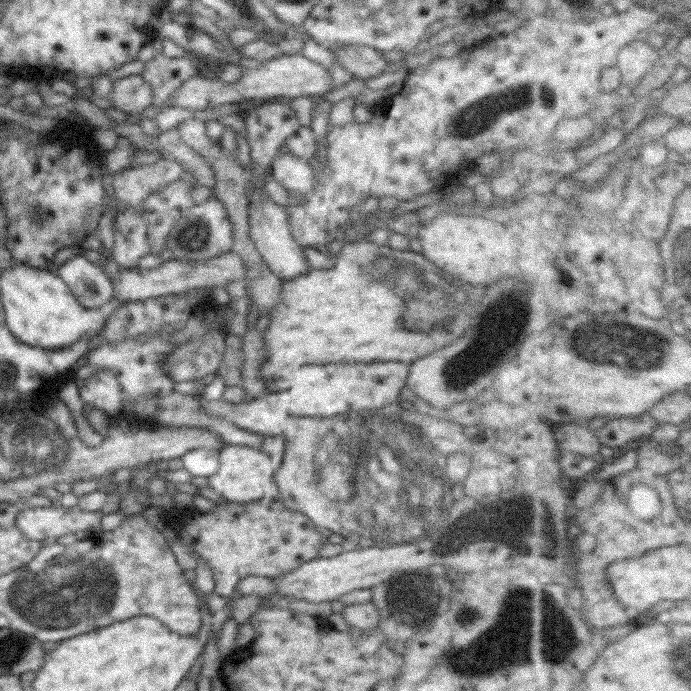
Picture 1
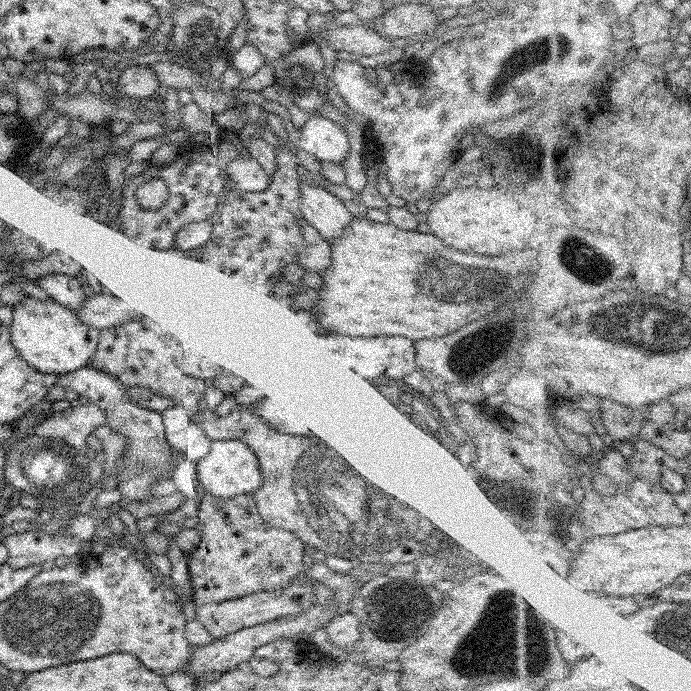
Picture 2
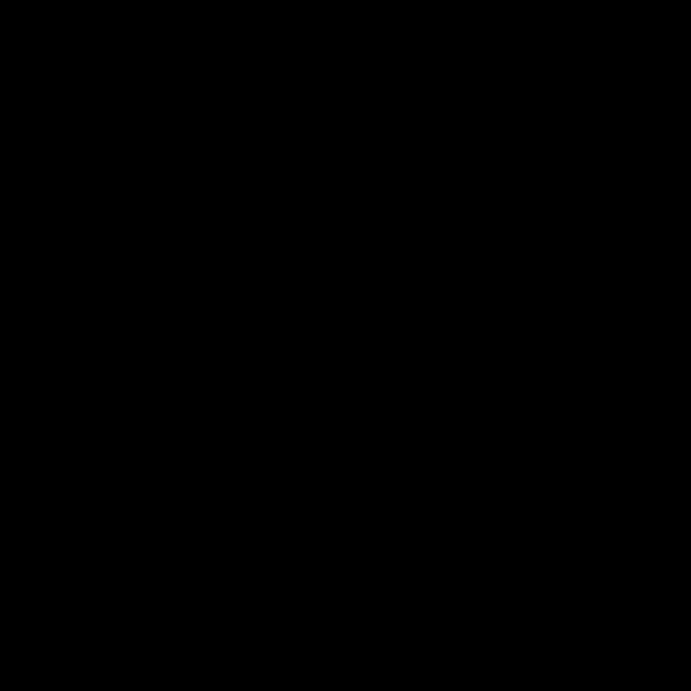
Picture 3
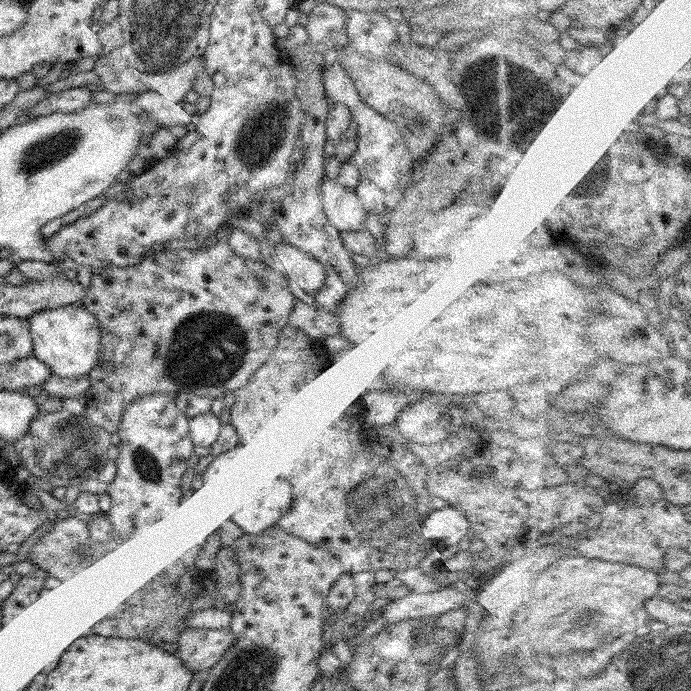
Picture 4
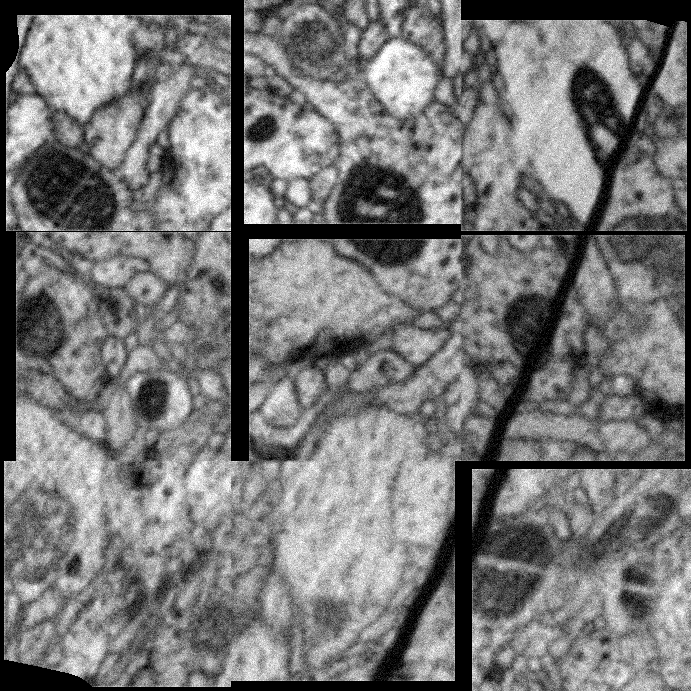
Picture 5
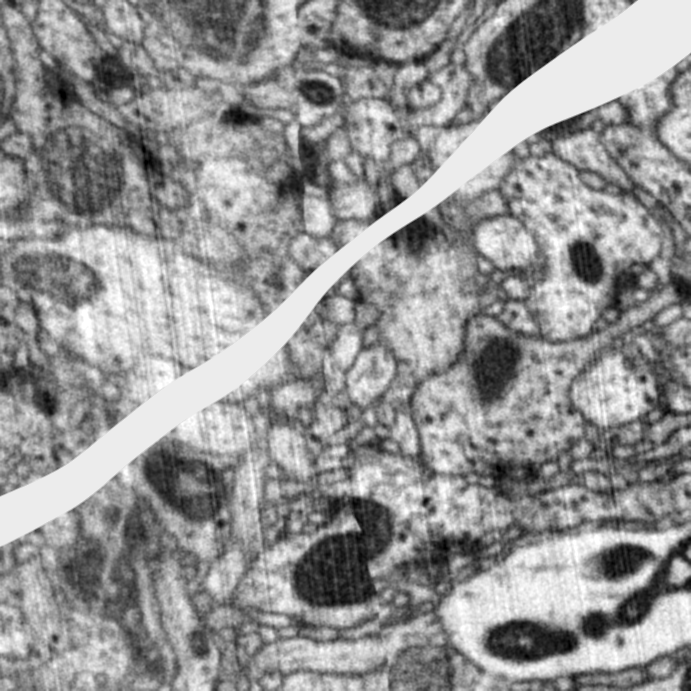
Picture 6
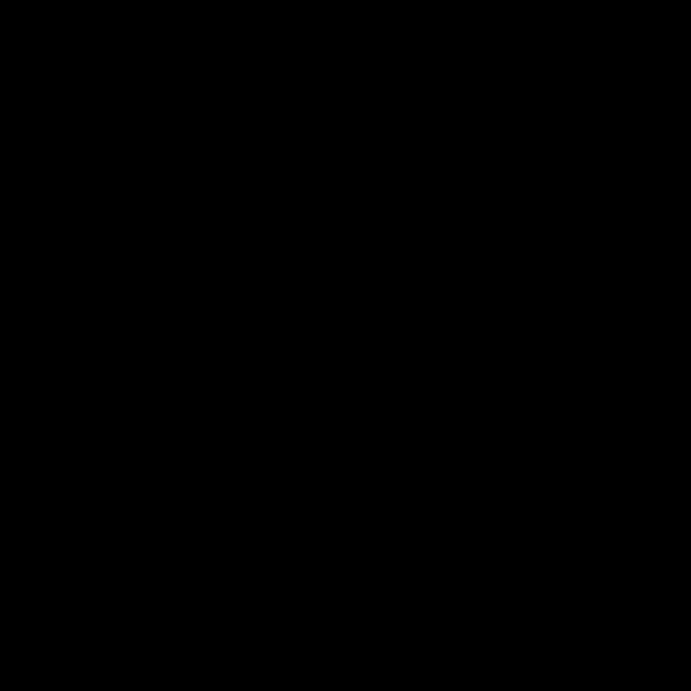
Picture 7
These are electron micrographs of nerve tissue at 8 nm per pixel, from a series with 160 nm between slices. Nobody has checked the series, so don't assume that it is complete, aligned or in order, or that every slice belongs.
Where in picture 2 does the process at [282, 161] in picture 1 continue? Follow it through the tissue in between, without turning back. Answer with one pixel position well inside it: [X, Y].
[323, 138]

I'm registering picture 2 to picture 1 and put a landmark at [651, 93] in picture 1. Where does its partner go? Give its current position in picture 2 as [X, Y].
[673, 49]

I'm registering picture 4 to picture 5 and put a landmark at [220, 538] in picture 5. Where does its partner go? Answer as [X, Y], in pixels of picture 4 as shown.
[571, 459]

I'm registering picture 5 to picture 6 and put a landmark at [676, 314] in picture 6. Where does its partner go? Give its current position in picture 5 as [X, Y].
[285, 35]

